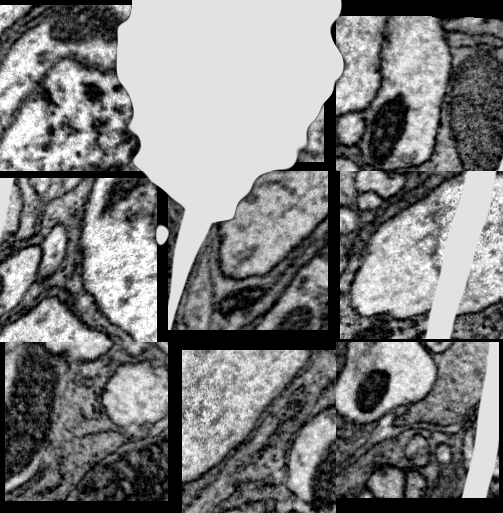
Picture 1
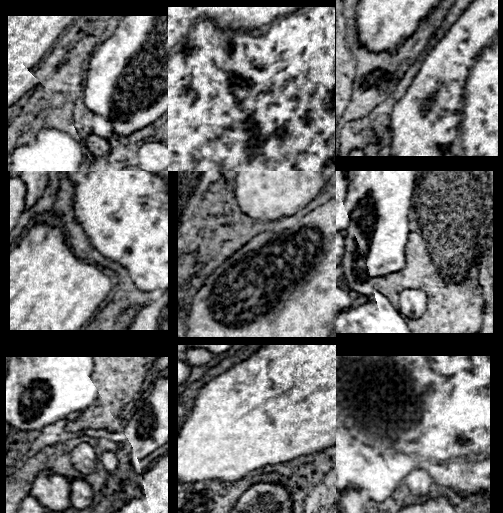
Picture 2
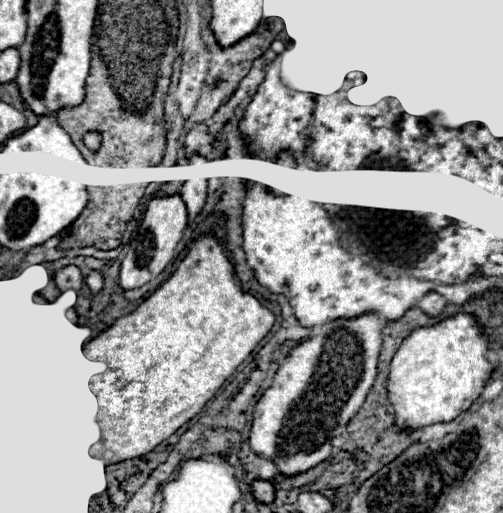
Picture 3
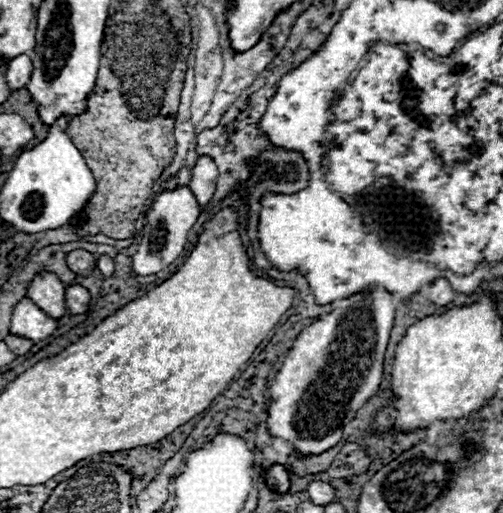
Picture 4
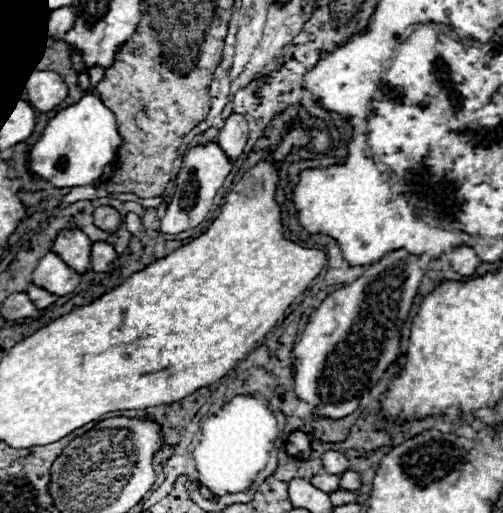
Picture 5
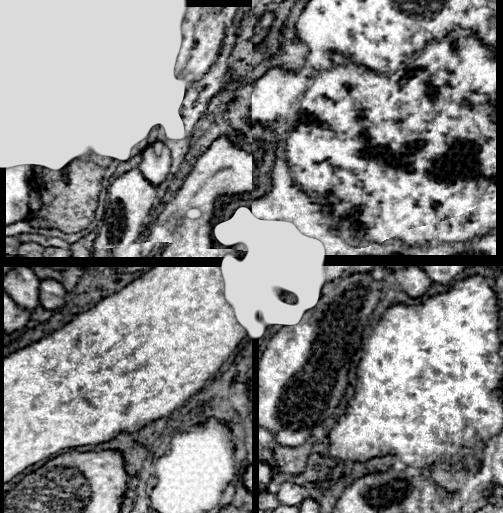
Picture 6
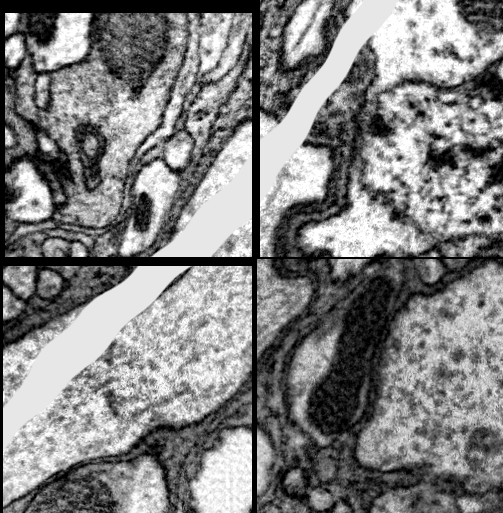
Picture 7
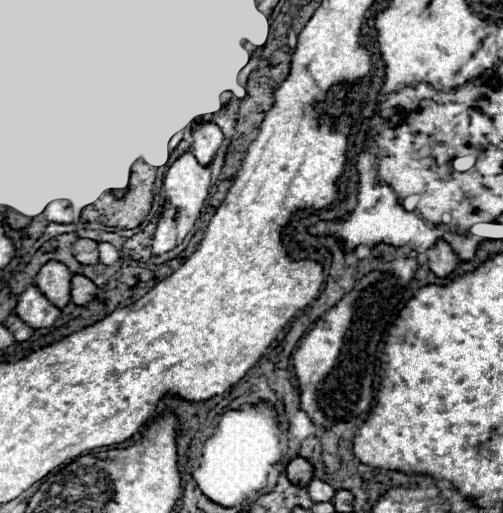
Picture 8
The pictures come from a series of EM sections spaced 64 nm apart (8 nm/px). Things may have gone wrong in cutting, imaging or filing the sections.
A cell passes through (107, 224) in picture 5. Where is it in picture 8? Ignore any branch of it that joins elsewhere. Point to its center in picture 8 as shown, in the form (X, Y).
(86, 250)

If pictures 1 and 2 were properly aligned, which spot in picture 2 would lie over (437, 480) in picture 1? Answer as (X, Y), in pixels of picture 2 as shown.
(105, 490)

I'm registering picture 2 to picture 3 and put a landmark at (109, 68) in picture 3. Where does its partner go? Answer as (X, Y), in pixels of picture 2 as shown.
(428, 234)

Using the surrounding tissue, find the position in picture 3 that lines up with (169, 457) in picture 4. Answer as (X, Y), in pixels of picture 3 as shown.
(157, 469)

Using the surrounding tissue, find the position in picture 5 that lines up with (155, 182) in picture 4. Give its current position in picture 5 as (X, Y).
(186, 145)

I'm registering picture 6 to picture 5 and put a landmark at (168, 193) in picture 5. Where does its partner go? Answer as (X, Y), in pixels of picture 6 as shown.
(93, 230)

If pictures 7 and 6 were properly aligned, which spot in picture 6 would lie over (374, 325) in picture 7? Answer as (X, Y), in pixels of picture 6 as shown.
(351, 324)

